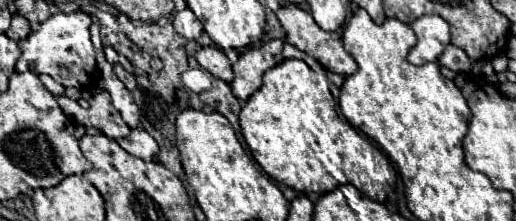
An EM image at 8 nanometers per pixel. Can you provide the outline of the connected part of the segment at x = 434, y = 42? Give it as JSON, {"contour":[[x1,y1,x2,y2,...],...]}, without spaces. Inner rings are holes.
{"contour":[[420,16,412,24,418,36,418,44,410,50,408,62,414,66,436,62,444,48,450,44,450,24,442,16]]}

